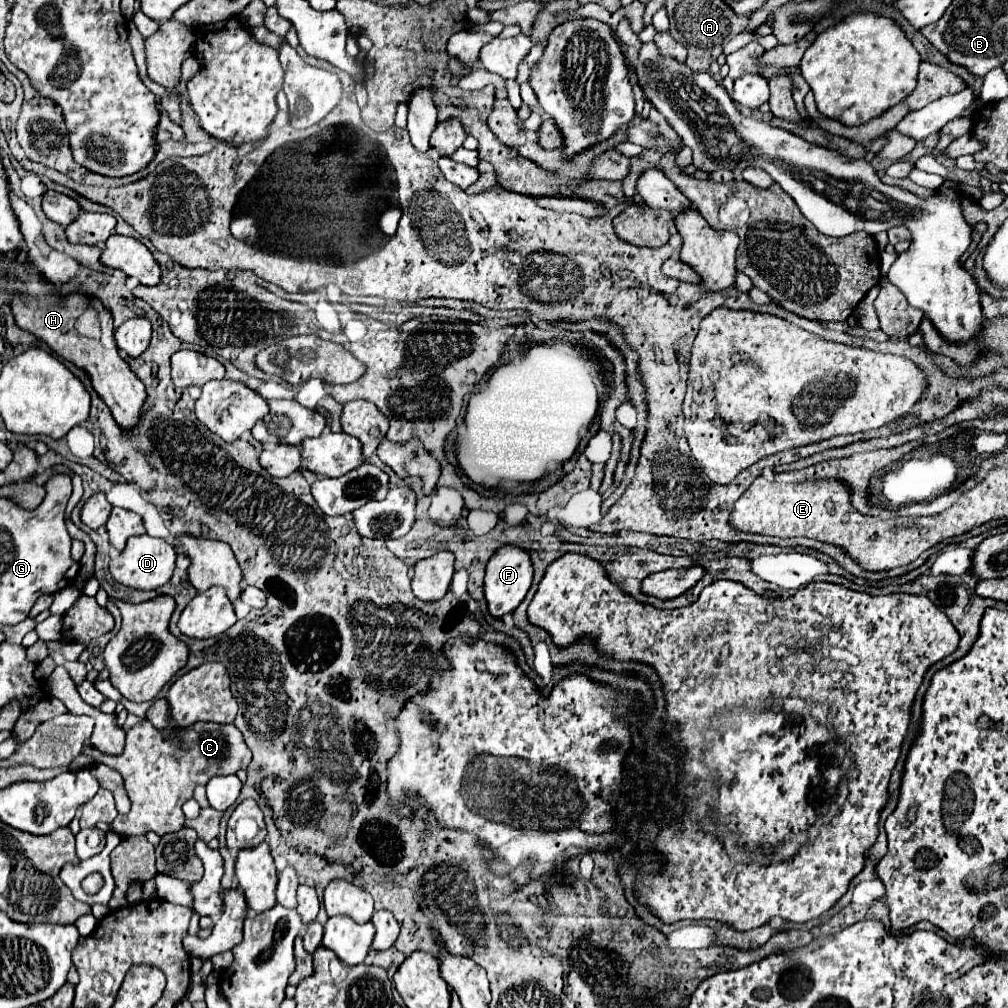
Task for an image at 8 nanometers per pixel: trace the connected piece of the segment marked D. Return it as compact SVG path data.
M138 535L138 537L132 537L126 541L124 551L110 561L108 571L114 577L114 581L118 581L120 585L126 585L132 589L142 589L142 591L158 589L170 581L172 571L176 567L174 561L176 561L176 553L164 539L154 539L150 535Z

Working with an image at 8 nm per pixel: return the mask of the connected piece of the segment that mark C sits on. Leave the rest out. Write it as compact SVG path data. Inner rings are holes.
M144 719L128 731L126 749L120 757L100 757L100 753L92 753L90 745L84 747L82 753L92 755L100 763L108 763L124 777L124 787L132 807L126 815L118 815L112 823L112 829L118 835L130 837L146 835L150 831L156 835L176 833L184 823L182 805L192 797L196 785L206 785L214 775L230 775L250 765L250 749L234 725L192 725L192 729L184 729L182 741L188 751L168 745L168 741L160 737L160 731Z

